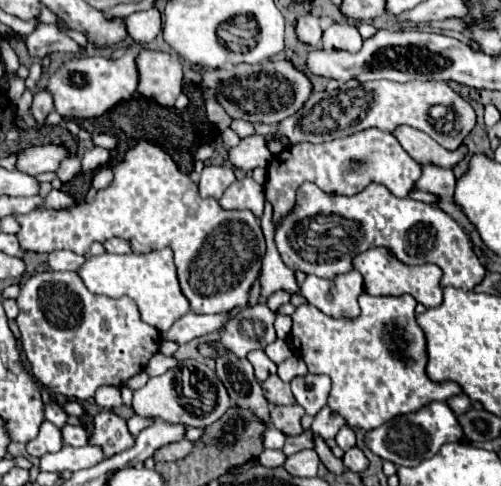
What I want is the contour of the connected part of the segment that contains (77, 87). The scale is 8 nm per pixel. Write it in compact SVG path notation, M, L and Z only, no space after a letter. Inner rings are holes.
M130 44L126 54L118 60L108 60L104 56L82 56L64 62L46 82L44 90L50 92L54 108L64 118L94 118L102 116L118 102L128 100L138 86L136 70L136 44Z

